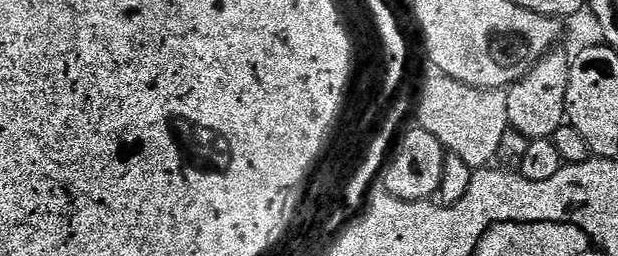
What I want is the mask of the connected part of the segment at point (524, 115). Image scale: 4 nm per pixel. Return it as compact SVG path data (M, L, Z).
M558 51L547 52L546 57L532 71L505 89L510 126L527 136L530 141L551 139L555 130L566 120L571 57Z

